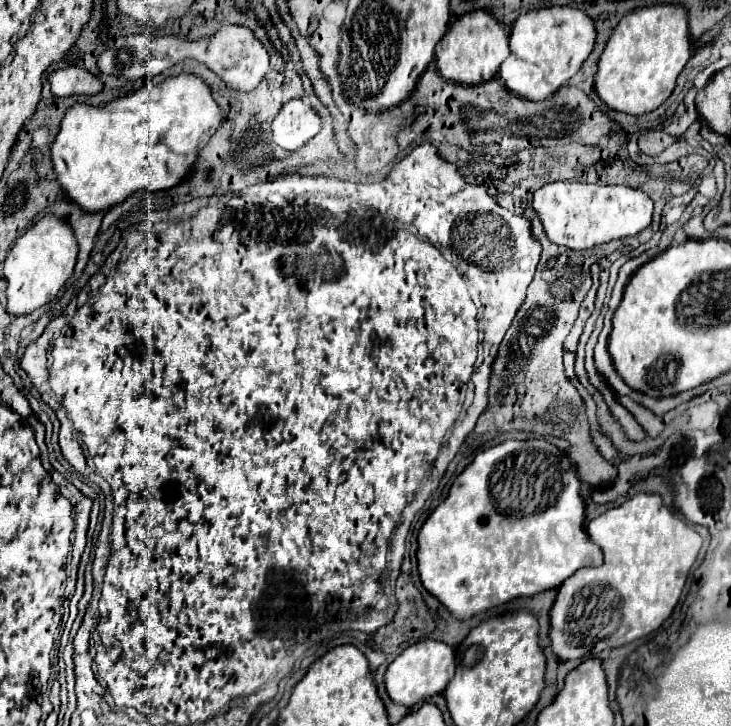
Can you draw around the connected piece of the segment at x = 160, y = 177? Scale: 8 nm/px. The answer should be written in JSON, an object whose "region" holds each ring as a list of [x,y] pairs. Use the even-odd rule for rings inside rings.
{"region":[[[179,74],[155,86],[147,82],[141,90],[105,106],[71,106],[61,122],[59,134],[51,142],[53,170],[57,174],[57,182],[73,202],[87,212],[105,212],[141,188],[167,190],[177,186],[187,176],[199,156],[199,150],[209,142],[219,124],[221,108],[201,78]]]}

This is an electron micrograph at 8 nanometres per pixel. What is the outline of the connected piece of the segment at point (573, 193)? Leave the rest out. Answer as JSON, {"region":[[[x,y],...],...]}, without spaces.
{"region":[[[551,182],[535,192],[533,210],[551,242],[571,250],[585,250],[609,240],[639,234],[651,224],[653,200],[645,192],[629,186]]]}

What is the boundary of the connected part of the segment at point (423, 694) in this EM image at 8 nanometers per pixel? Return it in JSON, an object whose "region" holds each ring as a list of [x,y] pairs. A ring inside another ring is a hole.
{"region":[[[421,640],[405,648],[389,666],[385,672],[385,688],[389,698],[395,704],[401,704],[405,708],[413,708],[425,700],[429,700],[435,694],[441,694],[447,686],[447,682],[455,674],[455,656],[453,648],[439,640]]]}

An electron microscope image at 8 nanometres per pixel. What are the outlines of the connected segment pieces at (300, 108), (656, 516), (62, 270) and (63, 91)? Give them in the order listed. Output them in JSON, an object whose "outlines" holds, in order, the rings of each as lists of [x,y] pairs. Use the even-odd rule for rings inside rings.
{"outlines":[[[[305,100],[287,102],[285,112],[273,120],[273,140],[285,150],[297,150],[321,130],[319,114]]],[[[639,492],[621,506],[589,520],[585,532],[589,540],[603,550],[603,564],[579,568],[557,590],[557,598],[551,608],[549,638],[553,652],[561,662],[589,658],[605,648],[619,648],[657,630],[679,602],[689,568],[697,560],[701,548],[701,536],[693,530],[693,526],[675,518],[673,512],[663,506],[661,496],[649,492]]],[[[53,214],[43,216],[21,238],[17,238],[3,262],[3,276],[7,280],[7,314],[29,314],[51,302],[73,274],[77,252],[79,246],[71,226]]],[[[67,66],[49,74],[51,92],[55,96],[73,96],[73,94],[97,94],[103,90],[103,82],[93,76],[83,66]]]]}

